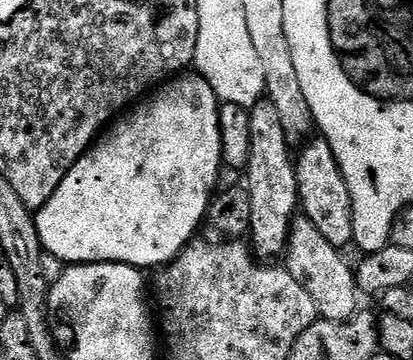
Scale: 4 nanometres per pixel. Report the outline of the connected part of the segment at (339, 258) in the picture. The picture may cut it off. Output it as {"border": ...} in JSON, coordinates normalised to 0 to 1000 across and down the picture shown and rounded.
{"border":[[[726,594],[709,608],[697,653],[692,742],[697,758],[748,811],[751,828],[760,828],[768,869],[787,889],[835,892],[867,864],[862,761],[855,736],[833,725],[833,708],[826,692],[789,672],[789,661],[772,644],[770,628],[751,617],[751,606]]]}

